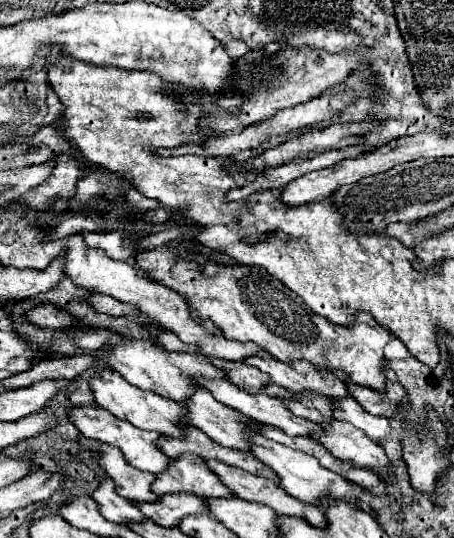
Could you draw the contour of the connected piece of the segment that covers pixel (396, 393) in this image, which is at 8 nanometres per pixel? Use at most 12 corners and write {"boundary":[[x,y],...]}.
{"boundary":[[347,375],[343,381],[355,401],[371,415],[391,417],[405,397],[397,381],[385,391],[355,385]]}

